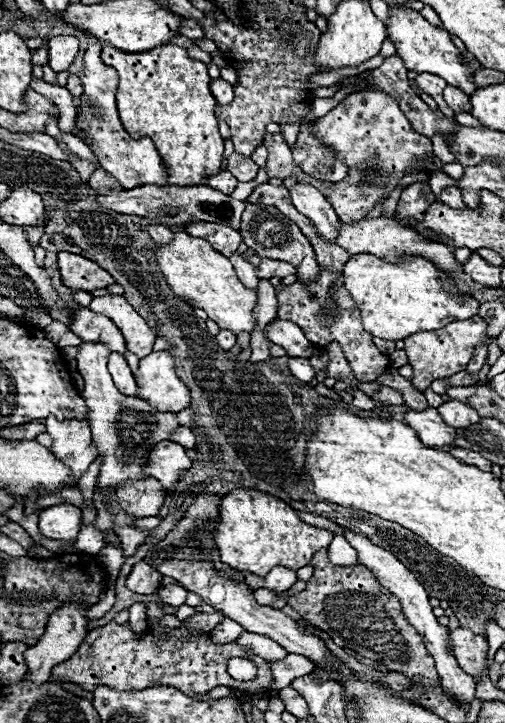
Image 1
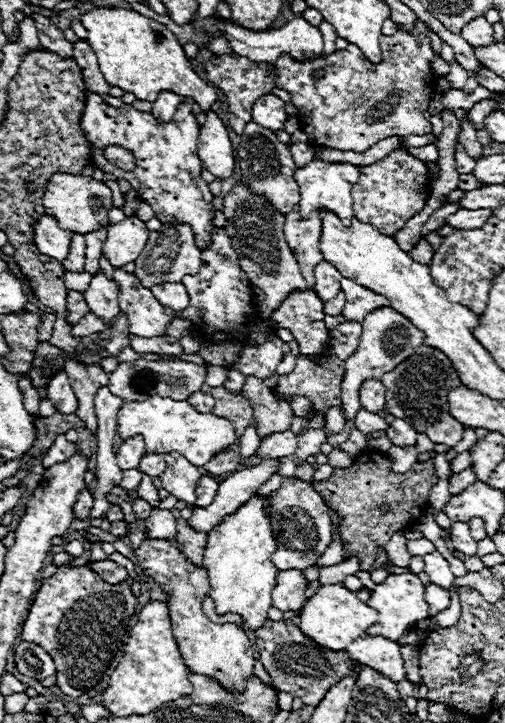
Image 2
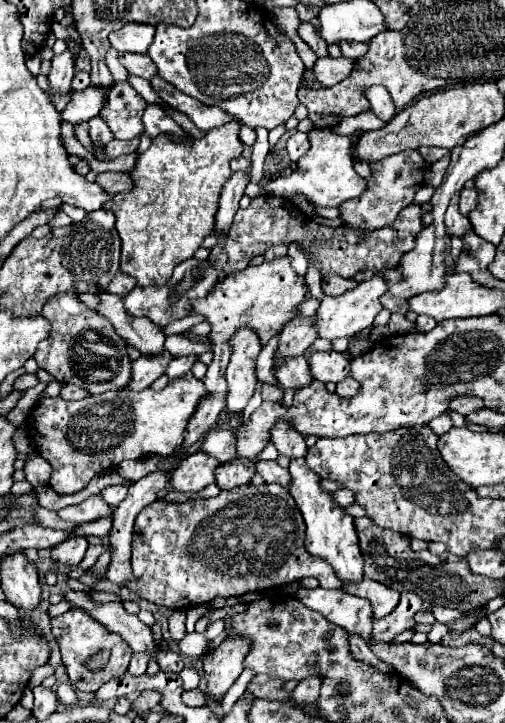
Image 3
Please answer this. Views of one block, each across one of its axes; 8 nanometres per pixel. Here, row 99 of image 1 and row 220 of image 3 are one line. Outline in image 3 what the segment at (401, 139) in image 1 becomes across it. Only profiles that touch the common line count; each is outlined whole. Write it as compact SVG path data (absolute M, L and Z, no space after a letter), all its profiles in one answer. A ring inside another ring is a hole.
M416 150L400 152L396 156L388 156L380 162L374 162L372 164L374 178L368 180L368 188L358 198L346 200L340 206L340 212L342 212L346 226L376 230L376 228L384 228L384 226L392 224L396 214L412 202L416 190L424 184L426 168L428 168L428 162Z

